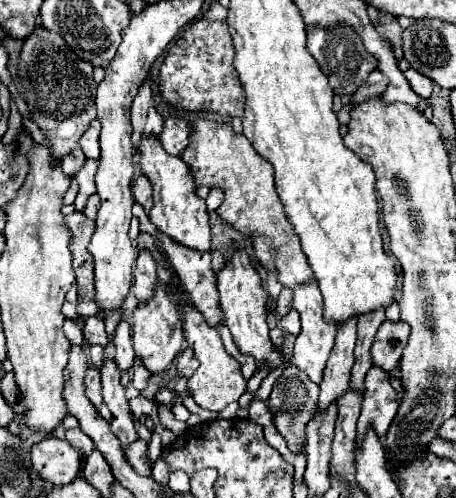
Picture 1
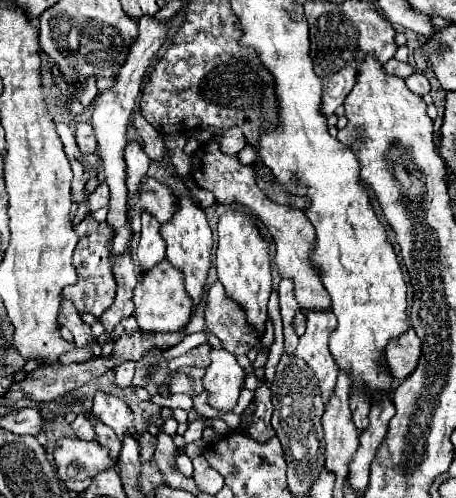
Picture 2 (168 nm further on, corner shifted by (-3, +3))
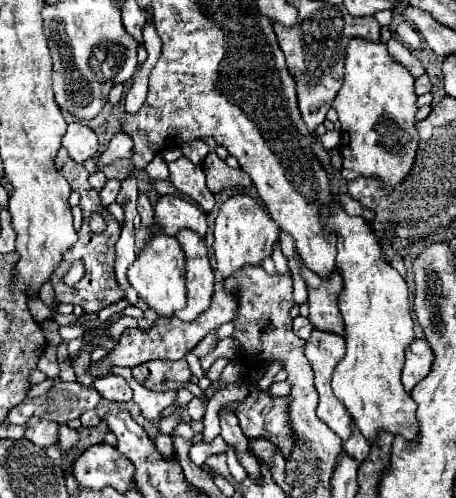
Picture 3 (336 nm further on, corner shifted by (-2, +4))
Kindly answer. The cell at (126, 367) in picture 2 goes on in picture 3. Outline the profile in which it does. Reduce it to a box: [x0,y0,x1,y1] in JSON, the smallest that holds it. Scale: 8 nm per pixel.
[94,375,132,403]

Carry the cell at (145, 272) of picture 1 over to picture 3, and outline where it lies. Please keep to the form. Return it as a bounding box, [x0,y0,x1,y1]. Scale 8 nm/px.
[138,193,154,227]

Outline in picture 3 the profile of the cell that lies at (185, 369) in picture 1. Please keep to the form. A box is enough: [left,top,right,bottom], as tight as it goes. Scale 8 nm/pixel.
[192,331,218,357]

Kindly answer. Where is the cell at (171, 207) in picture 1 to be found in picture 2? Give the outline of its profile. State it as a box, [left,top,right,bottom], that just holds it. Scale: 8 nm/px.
[161,196,213,304]

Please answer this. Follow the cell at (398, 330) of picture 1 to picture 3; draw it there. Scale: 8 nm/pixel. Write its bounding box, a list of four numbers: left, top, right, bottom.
[402,339,434,393]

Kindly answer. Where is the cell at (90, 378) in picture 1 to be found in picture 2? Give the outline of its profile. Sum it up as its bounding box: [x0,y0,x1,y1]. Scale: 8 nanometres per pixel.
[91,390,137,440]

